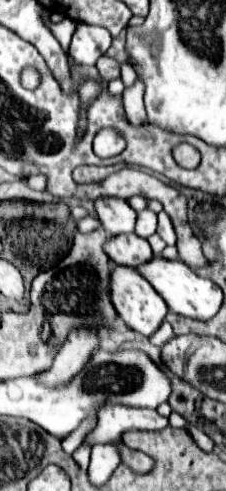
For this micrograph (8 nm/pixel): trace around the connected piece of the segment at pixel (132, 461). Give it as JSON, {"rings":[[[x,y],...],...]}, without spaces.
{"rings":[[[115,440],[115,442],[113,442],[113,446],[117,446],[117,448],[119,448],[121,462],[123,462],[125,466],[129,466],[131,470],[135,470],[137,474],[147,474],[147,472],[151,472],[151,470],[153,470],[155,460],[153,460],[153,458],[149,458],[147,454],[143,454],[143,452],[139,452],[139,450],[131,450],[131,448],[129,448],[129,446],[125,446],[121,440]]]}

